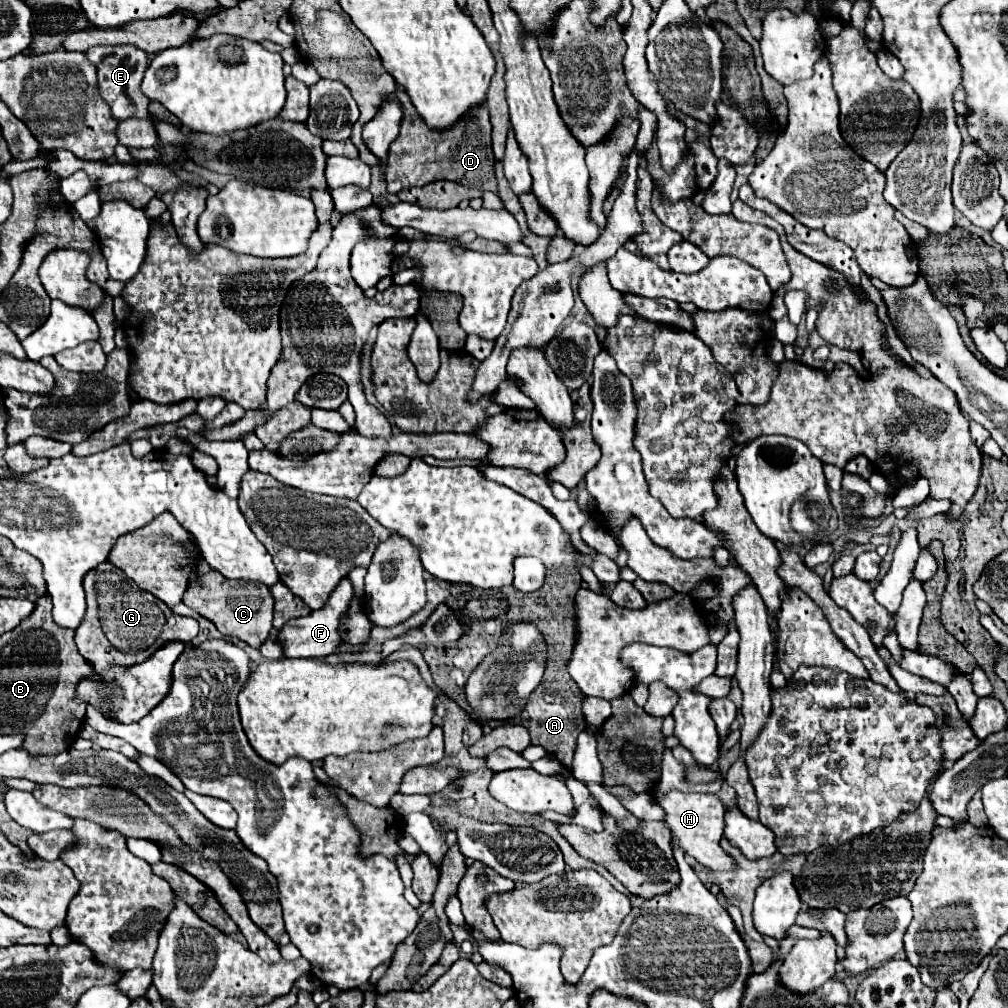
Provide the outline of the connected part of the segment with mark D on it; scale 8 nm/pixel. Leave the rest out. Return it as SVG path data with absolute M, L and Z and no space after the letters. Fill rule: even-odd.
M397 93L397 99L403 107L403 121L399 137L391 143L389 163L387 163L387 191L397 193L403 187L417 187L423 183L433 183L441 179L449 179L461 183L465 187L477 187L481 191L497 193L497 183L493 175L493 149L491 149L491 123L487 105L481 105L469 119L461 119L453 131L445 131L445 135L433 135L417 111L413 111L409 97L405 93ZM457 143L457 145L455 145Z

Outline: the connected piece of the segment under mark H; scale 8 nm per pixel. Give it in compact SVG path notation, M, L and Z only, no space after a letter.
M673 789L657 799L657 805L665 811L663 821L667 829L689 857L693 857L697 863L705 863L705 867L713 867L715 871L733 869L733 859L729 859L719 845L725 829L725 807L715 793L681 793Z

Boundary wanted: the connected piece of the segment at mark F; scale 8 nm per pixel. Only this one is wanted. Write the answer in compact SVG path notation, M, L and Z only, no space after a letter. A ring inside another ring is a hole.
M345 577L341 579L341 583L337 585L337 589L331 593L329 601L325 603L325 607L311 611L307 617L301 619L291 619L281 631L279 631L279 639L283 641L285 647L285 657L303 657L303 659L315 659L315 657L325 657L337 651L337 647L345 641L343 633L341 633L341 617L349 611L349 605L353 601L353 585L351 581Z

